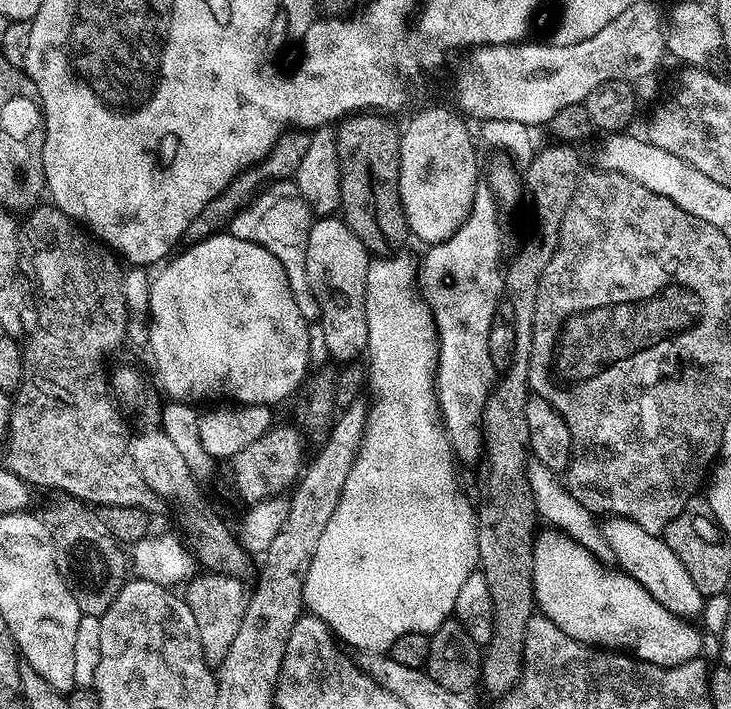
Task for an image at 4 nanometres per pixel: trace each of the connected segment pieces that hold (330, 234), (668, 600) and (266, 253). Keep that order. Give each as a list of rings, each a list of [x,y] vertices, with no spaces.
[[[335,215],[317,219],[308,231],[306,242],[306,274],[310,278],[310,290],[314,290],[314,298],[318,298],[320,319],[318,327],[324,335],[324,348],[339,362],[352,362],[356,356],[368,347],[368,327],[366,326],[366,302],[364,301],[364,283],[370,263],[367,246],[350,230],[343,219]]]
[[[608,516],[605,521],[602,524],[602,531],[606,546],[610,546],[612,560],[615,563],[620,563],[617,564],[619,571],[623,572],[625,576],[632,576],[637,580],[659,604],[666,606],[666,610],[670,610],[673,616],[689,618],[688,616],[699,617],[703,613],[706,601],[705,596],[700,593],[698,586],[694,586],[686,566],[682,566],[682,562],[678,562],[678,554],[674,554],[674,550],[670,550],[670,546],[660,536],[655,536],[646,530],[642,530],[642,526],[638,526],[621,516]]]
[[[217,234],[197,244],[188,244],[185,249],[181,256],[173,255],[159,269],[161,272],[154,276],[148,290],[148,318],[150,321],[148,348],[150,353],[152,352],[152,360],[156,363],[156,376],[160,379],[165,394],[176,402],[216,400],[212,402],[235,402],[237,405],[277,406],[276,404],[282,403],[287,396],[288,400],[310,372],[308,355],[312,352],[312,336],[308,333],[309,321],[302,318],[302,313],[298,311],[298,305],[294,302],[294,294],[290,294],[290,282],[286,282],[286,270],[282,270],[282,262],[278,262],[278,258],[274,258],[274,254],[270,254],[270,250],[262,250],[262,246],[258,246],[254,242],[246,242],[242,238],[234,238],[227,234]]]

